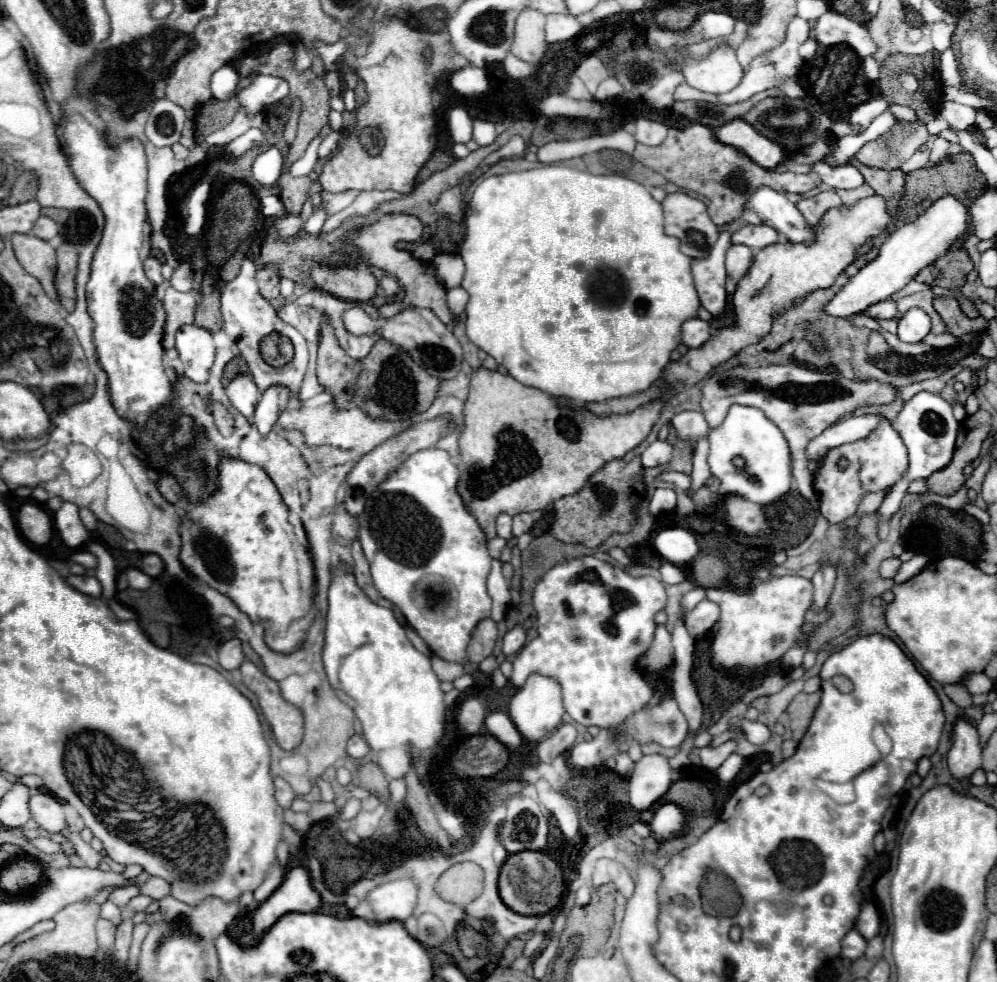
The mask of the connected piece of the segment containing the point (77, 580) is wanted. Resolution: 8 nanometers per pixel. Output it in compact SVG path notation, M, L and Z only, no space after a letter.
M68 576L68 584L74 586L76 590L80 590L86 596L100 596L102 594L102 586L94 576Z

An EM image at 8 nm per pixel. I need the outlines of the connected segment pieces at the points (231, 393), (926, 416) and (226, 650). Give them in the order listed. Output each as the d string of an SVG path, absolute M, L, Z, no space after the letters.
M242 372L238 374L228 386L226 386L226 394L228 400L232 402L232 406L244 414L246 418L250 418L254 414L254 408L260 400L260 390L256 388L252 374L250 372Z
M920 392L916 394L910 402L904 404L902 412L898 414L898 420L894 422L894 428L898 430L900 438L904 440L908 454L910 454L910 468L908 472L898 480L898 484L894 486L894 490L888 494L888 502L884 498L882 506L880 506L880 514L882 516L892 516L900 504L902 498L906 494L906 488L912 480L916 478L928 478L934 472L942 470L954 454L954 444L956 444L956 434L958 434L958 420L954 418L952 406L938 394L930 394L930 392Z
M232 638L218 648L218 662L226 670L234 670L244 662L244 652L242 652L240 638Z

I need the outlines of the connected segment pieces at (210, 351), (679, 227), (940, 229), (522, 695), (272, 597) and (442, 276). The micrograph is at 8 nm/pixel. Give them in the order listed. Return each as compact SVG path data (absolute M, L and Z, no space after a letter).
M186 324L176 334L176 348L180 352L182 372L194 382L206 382L216 354L212 334L196 324Z
M684 192L668 194L662 202L664 232L680 240L680 250L690 258L704 258L720 230L710 220L706 204Z
M948 194L944 198L938 198L914 222L900 224L892 234L884 238L878 256L872 262L868 262L856 276L852 276L848 284L834 296L834 300L826 306L826 312L832 316L850 318L858 312L864 312L870 304L888 300L892 294L902 290L910 280L914 280L914 276L922 268L930 266L940 256L944 256L950 250L950 246L968 232L970 224L968 206L970 202L966 198Z
M540 674L528 676L526 684L510 700L510 718L514 720L524 740L532 744L536 744L544 734L558 728L562 724L562 716L564 716L564 706L562 706L560 684L556 684L556 680L552 680L550 676L540 676Z
M222 458L220 462L220 478L218 478L218 490L208 498L208 500L202 500L202 502L192 502L186 510L188 510L188 522L182 524L182 552L180 552L180 560L182 564L186 566L186 570L190 574L194 574L196 578L200 578L204 584L220 590L222 594L230 596L238 608L242 612L246 612L250 616L250 620L254 622L266 622L270 624L270 628L266 630L266 644L276 650L276 652L292 652L300 640L304 638L304 632L310 628L312 620L314 620L314 614L316 614L316 608L314 608L314 602L312 602L312 594L314 594L314 566L310 562L310 556L306 554L304 546L296 540L294 536L294 530L292 530L292 524L288 522L288 508L282 504L282 496L280 492L276 490L274 482L268 478L268 474L254 466L254 464L248 464L248 462L242 462L242 460L234 460L234 458Z
M436 254L434 268L436 268L436 276L444 284L444 288L460 286L462 276L464 276L464 262L458 254Z

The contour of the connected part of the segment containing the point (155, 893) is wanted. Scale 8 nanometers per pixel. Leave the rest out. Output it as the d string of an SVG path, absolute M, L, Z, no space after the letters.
M150 878L148 882L142 884L142 894L150 896L150 898L164 898L166 894L170 894L170 888L168 888L168 882L166 880L160 880L160 878Z

